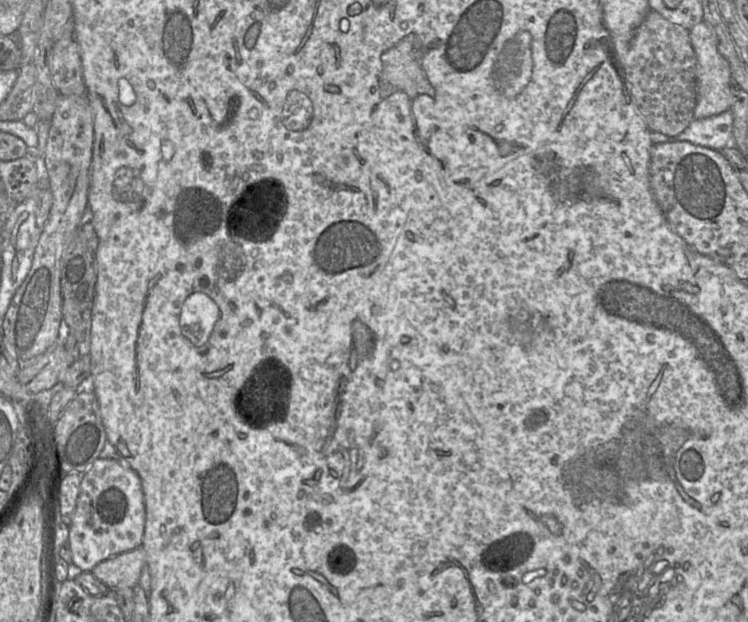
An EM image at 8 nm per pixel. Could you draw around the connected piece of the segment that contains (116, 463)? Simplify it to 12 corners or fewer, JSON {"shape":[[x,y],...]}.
{"shape":[[97,458],[69,525],[72,564],[142,546],[139,475]]}

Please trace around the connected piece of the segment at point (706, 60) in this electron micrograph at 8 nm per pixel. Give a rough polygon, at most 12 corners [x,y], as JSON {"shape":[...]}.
{"shape":[[705,21],[689,30],[697,59],[694,119],[732,107],[729,63]]}

